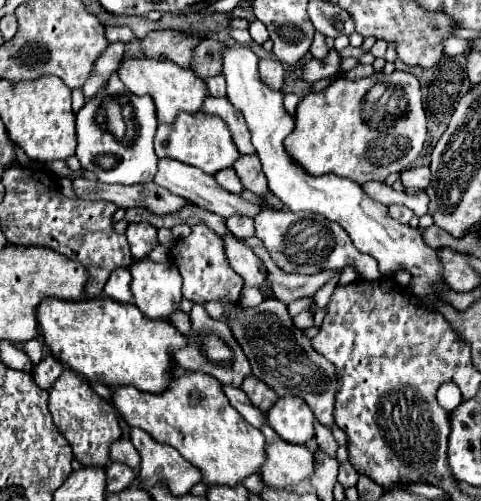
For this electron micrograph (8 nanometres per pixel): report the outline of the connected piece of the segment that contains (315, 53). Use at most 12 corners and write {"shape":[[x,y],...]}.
{"shape":[[314,35],[310,53],[312,57],[322,57],[328,53],[324,35]]}

